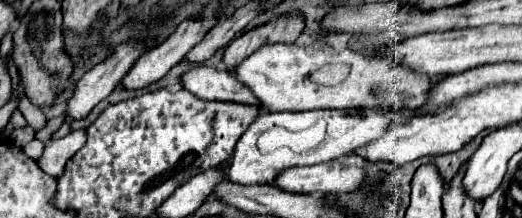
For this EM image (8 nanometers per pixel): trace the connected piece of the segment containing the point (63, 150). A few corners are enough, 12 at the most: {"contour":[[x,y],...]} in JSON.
{"contour":[[85,129],[53,139],[39,167],[61,177],[65,163],[85,145]]}

